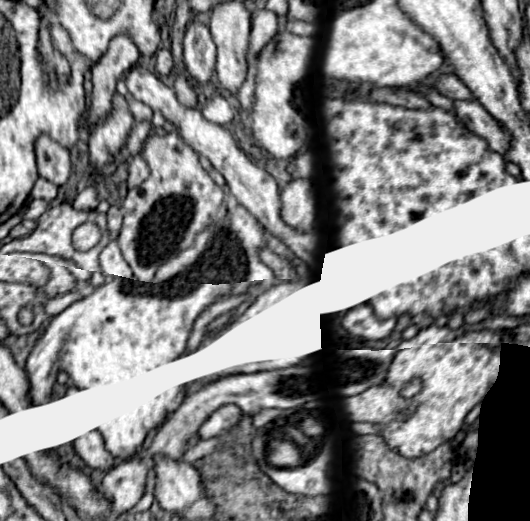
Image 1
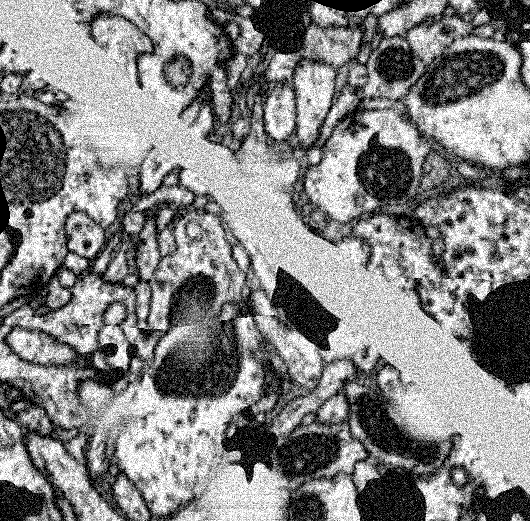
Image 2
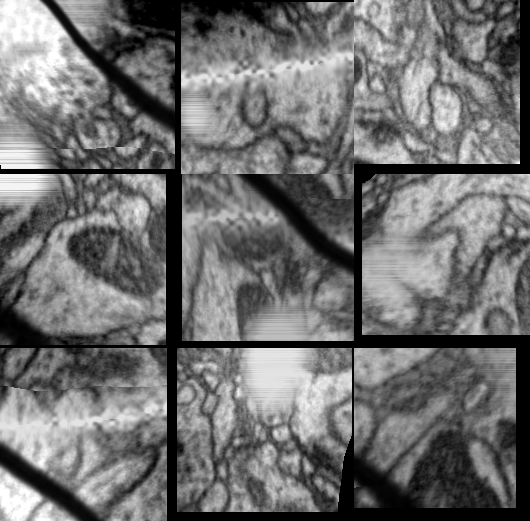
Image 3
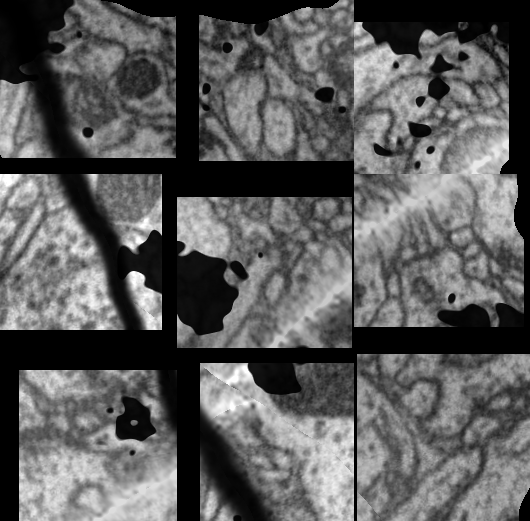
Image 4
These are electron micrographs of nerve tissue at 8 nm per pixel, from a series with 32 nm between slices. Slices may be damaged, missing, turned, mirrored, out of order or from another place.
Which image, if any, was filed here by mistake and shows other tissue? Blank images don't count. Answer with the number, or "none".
none

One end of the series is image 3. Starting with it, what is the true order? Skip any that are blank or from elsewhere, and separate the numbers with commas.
3, 4, 2, 1

